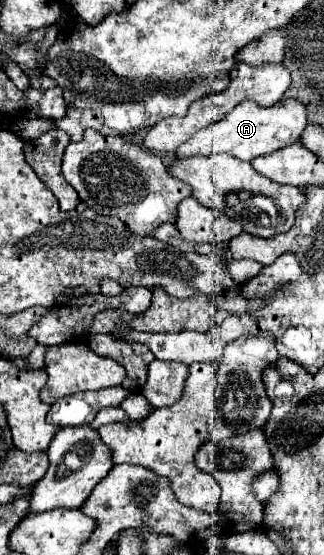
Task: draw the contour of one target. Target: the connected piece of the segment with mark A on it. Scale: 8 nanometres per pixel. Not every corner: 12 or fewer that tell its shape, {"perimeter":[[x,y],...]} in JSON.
{"perimeter":[[242,101],[196,131],[174,157],[226,153],[240,161],[288,147],[304,103]]}

